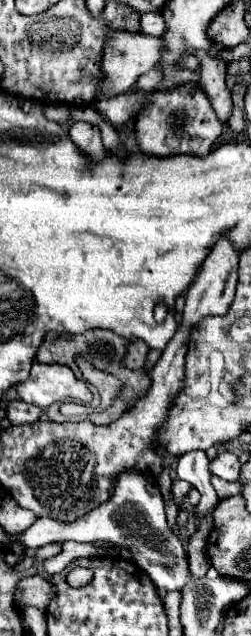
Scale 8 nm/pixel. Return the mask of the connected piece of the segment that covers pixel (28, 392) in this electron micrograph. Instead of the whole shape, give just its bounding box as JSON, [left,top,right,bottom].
[16,361,92,409]

